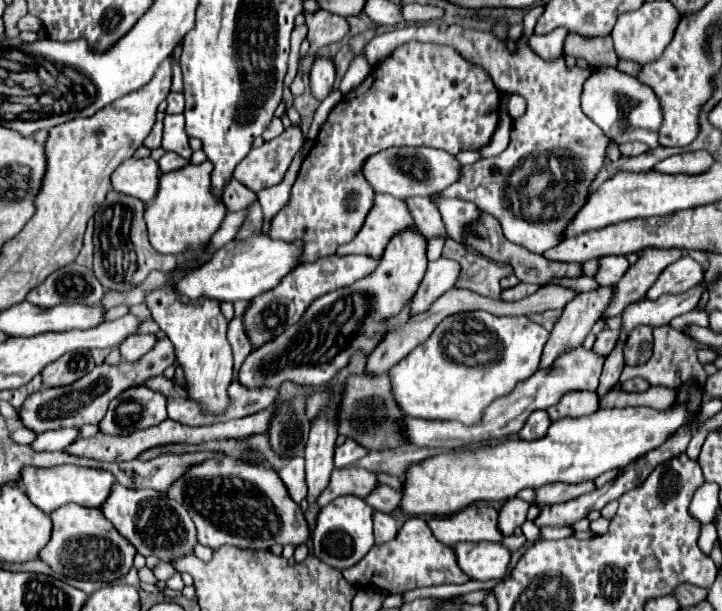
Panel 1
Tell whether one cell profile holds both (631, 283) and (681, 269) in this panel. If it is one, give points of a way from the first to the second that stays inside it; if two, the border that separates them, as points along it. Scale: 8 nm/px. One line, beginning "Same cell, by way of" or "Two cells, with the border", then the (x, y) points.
Two cells, with the border (646, 298), (645, 295), (654, 285), (662, 270), (665, 270), (666, 266), (673, 264), (686, 254)

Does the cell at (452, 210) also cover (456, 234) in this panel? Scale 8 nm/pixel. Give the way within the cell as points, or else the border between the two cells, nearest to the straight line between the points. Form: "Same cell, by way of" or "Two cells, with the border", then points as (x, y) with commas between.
Same cell, by way of (453, 222)

